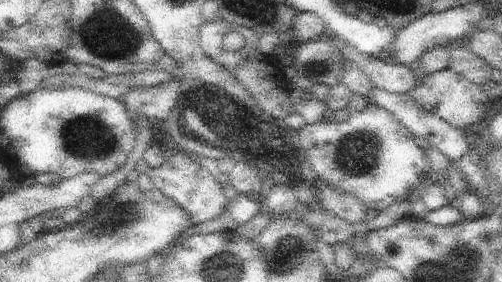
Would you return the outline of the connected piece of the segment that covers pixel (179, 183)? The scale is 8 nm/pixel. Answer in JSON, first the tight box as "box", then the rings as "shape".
{"box":[149,148,229,225],"shape":[[[175,148],[161,167],[154,167],[149,171],[149,177],[154,187],[160,189],[168,198],[171,198],[180,208],[185,210],[188,218],[196,225],[208,223],[217,219],[227,210],[229,200],[223,191],[223,186],[199,163],[192,161],[188,154]]]}

